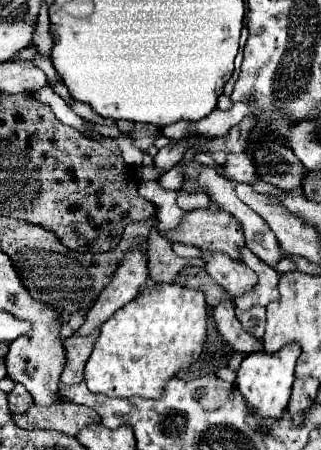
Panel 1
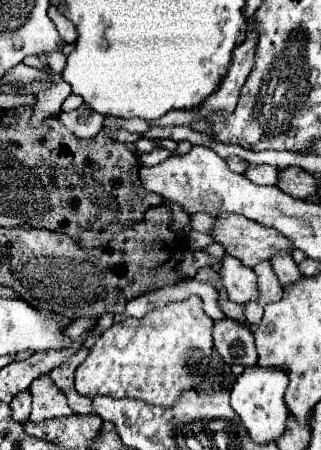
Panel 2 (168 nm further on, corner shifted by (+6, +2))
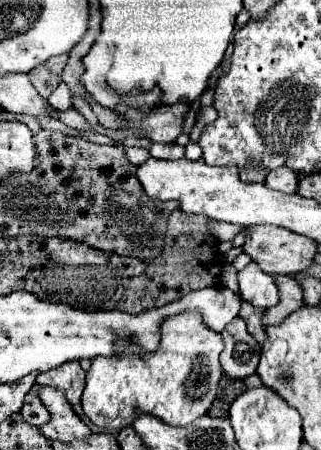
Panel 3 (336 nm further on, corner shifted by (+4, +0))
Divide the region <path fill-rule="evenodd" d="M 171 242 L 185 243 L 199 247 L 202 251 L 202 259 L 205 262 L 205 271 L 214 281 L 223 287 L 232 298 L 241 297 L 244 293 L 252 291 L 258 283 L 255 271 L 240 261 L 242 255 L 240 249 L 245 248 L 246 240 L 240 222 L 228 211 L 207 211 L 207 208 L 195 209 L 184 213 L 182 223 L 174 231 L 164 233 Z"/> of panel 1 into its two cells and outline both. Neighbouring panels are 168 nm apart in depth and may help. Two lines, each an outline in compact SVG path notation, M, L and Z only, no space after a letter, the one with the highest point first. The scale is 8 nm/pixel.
M199 208L184 213L179 227L164 236L171 242L194 245L202 252L218 251L235 260L241 259L240 249L246 246L242 225L225 210L211 212Z
M205 251L202 252L202 259L205 262L205 271L232 298L241 297L244 293L252 291L258 283L255 271L229 255L218 251Z

